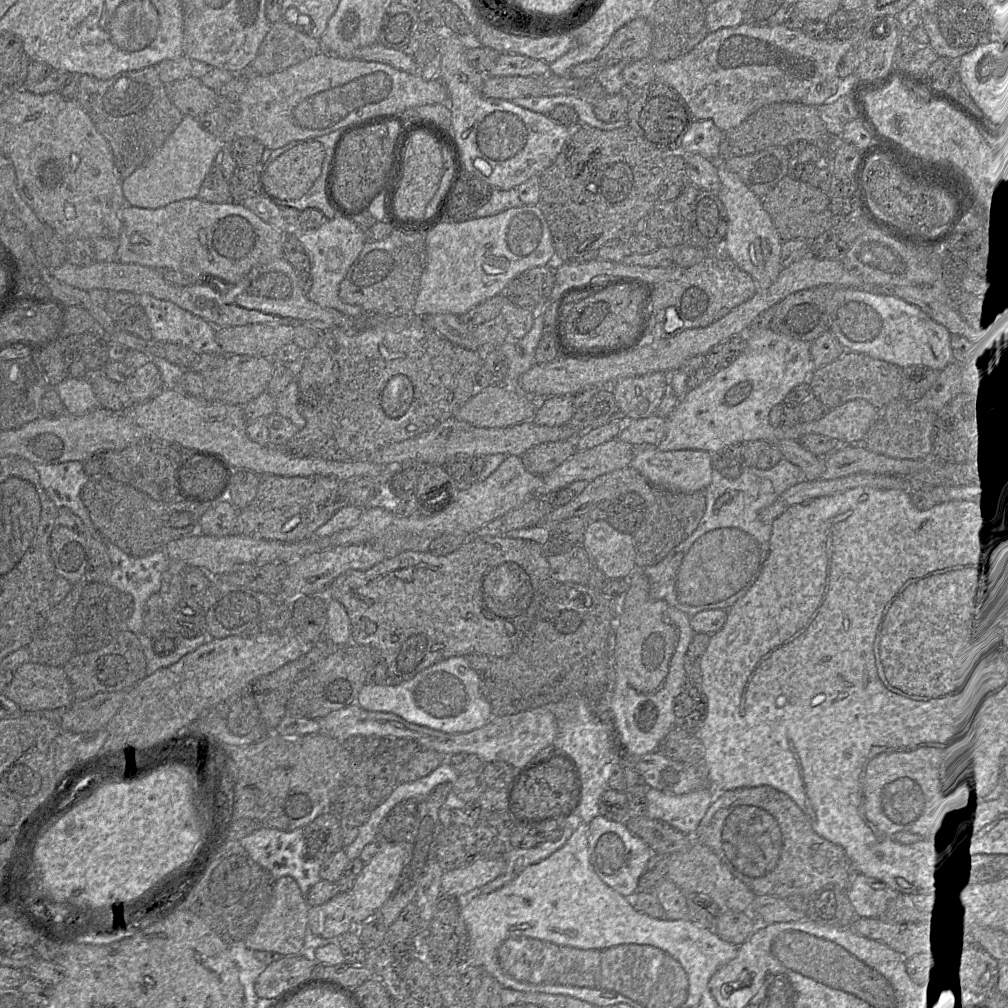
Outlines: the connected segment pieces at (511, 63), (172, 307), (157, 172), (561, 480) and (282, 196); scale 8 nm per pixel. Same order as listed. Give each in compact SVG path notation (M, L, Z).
M501 53L494 67L486 76L546 76L550 65L527 56Z
M150 294L139 296L139 305L147 314L149 328L155 340L181 345L197 354L224 354L221 346L216 341L216 328L205 319L180 308L170 301L158 299Z
M184 115L177 128L151 158L122 181L125 201L138 208L157 209L178 200L198 197L221 145L220 138L200 126L198 117Z
M615 438L586 450L576 450L575 453L543 477L542 485L537 489L535 496L548 497L552 493L568 487L575 481L591 482L599 476L631 466L636 447L630 443Z
M317 139L303 142L285 151L266 168L260 169L265 195L280 200L297 200L306 194L322 172L325 148Z

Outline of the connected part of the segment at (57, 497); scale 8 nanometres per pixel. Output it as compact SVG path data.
M68 461L61 464L34 464L40 476L43 489L60 507L67 507L76 514L89 529L91 535L98 538L98 532L89 512L81 500L81 490L89 480L82 461Z

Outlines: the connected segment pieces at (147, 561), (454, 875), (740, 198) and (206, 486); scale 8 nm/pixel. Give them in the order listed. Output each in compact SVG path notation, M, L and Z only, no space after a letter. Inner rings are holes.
M103 539L108 555L112 562L113 568L107 584L117 589L120 592L127 593L132 596L134 609L132 615L125 621L125 630L141 634L143 628L143 612L149 597L158 593L162 584L162 574L170 565L170 558L164 549L158 549L150 555L144 557L132 557L122 551L113 543Z
M477 857L465 866L444 871L441 878L441 893L465 897L471 891L495 880L505 870L504 857Z
M712 161L715 162L720 178L721 187L717 195L725 207L728 227L721 247L708 251L711 251L711 255L727 255L754 279L758 289L767 289L777 280L783 269L781 264L783 240L770 215L764 209L761 198L753 193L735 173L725 167L725 161Z
M194 455L179 471L180 490L189 495L212 498L224 487L226 469L219 459Z

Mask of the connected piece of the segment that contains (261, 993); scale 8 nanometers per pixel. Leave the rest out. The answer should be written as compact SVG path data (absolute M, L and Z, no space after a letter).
M283 956L266 966L255 982L259 998L273 999L287 988L314 974L311 956Z

